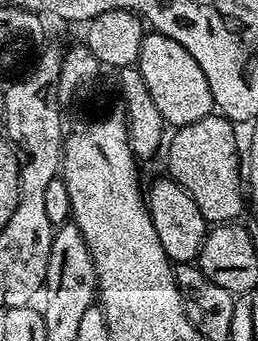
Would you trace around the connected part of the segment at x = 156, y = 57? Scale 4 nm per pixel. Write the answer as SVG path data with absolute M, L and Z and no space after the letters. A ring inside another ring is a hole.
M159 33L145 34L138 66L142 81L146 81L146 89L150 89L150 97L154 97L154 105L158 105L158 113L162 113L165 124L173 128L185 127L213 114L216 102L210 93L206 73L202 73L198 61L194 61L178 41Z

